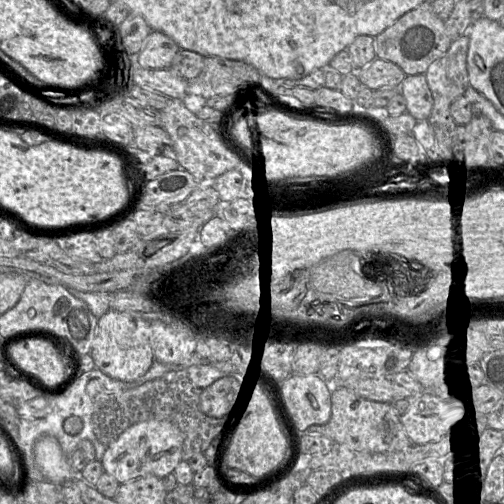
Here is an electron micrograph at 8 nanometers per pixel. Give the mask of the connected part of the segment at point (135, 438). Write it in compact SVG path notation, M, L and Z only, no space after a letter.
M147 420L130 426L106 447L106 452L101 459L104 471L119 483L146 475L162 479L171 474L181 461L181 435L174 424L164 420Z

